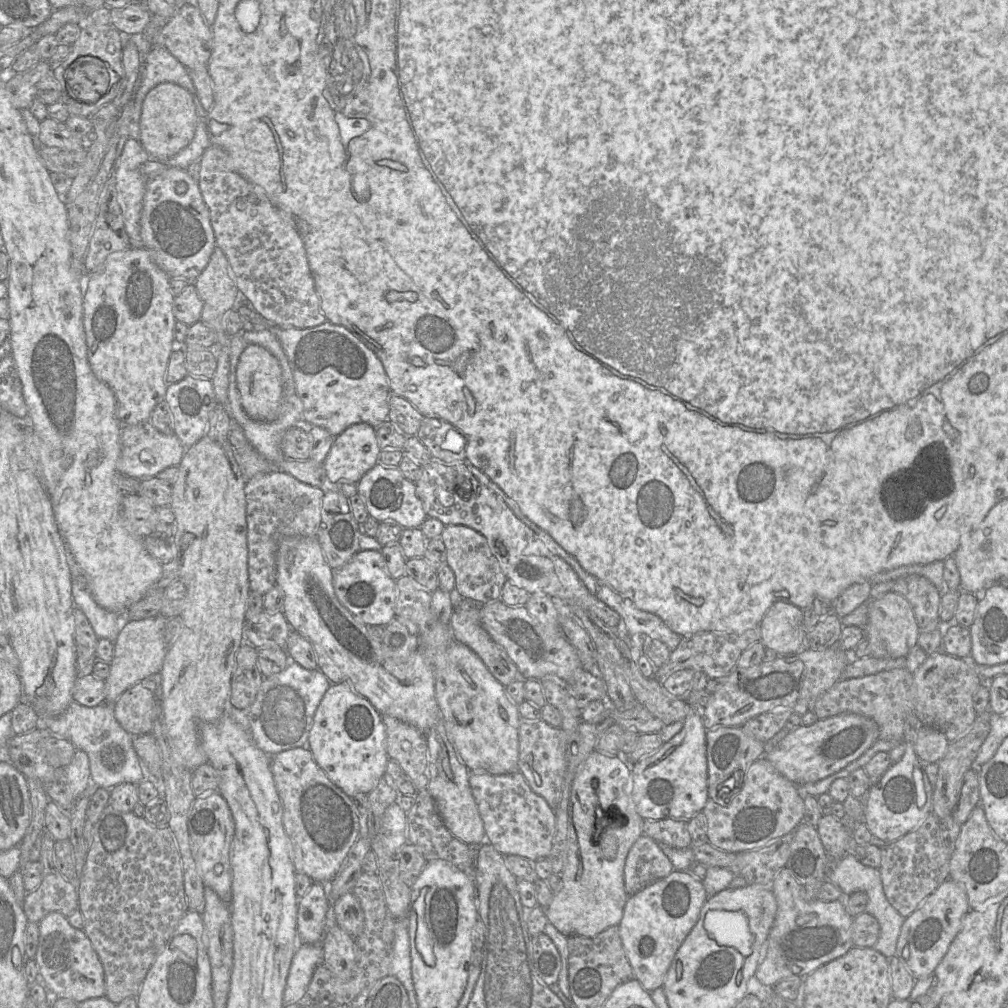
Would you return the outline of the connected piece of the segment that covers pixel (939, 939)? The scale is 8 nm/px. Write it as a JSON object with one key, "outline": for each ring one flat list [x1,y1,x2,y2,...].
{"outline":[[947,879,905,918,895,956,904,963,915,980,927,977,939,966,969,911,970,906,963,887,952,879]]}

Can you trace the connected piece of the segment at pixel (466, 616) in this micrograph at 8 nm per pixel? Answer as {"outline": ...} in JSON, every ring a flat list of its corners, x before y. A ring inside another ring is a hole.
{"outline":[[471,599,458,600,451,617,451,628,456,641,475,652,491,674,506,687,520,678,519,671,505,649,483,628,480,615,482,605]]}

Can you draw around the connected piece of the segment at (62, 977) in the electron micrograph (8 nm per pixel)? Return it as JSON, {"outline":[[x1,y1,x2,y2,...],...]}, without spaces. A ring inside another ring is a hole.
{"outline":[[58,912,47,914,38,924,39,942,34,958,39,968,40,981,51,996,69,998,76,1003,105,996,104,968,85,932,71,926,67,917]]}

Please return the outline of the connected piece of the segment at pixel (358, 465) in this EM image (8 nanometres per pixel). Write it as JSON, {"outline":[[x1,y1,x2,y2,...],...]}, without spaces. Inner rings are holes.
{"outline":[[357,423,347,427,334,438,330,451,323,462,326,484,358,483,378,463,380,450,376,428,367,423]]}

